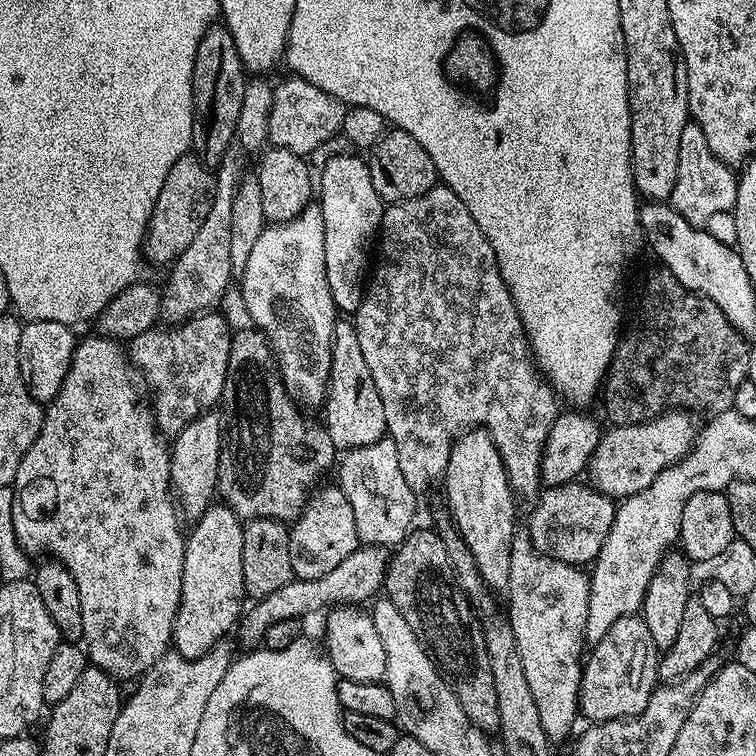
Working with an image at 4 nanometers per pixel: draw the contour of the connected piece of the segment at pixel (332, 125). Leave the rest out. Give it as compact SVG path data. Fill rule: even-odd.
M299 78L278 83L272 90L272 105L268 119L268 140L275 147L285 148L307 157L308 152L320 148L332 135L341 131L344 123L345 105L326 94L316 84Z

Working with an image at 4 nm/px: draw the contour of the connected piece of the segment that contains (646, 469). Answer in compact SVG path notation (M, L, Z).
M673 410L641 424L618 424L609 427L601 435L588 462L587 479L594 485L595 491L613 498L633 496L646 490L646 486L650 486L650 482L654 482L654 478L658 478L662 470L678 463L695 444L698 424L696 426L692 419L694 416L691 411Z

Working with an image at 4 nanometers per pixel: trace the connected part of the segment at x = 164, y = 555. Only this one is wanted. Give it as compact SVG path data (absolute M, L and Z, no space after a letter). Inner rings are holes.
M91 334L79 341L76 345L76 352L72 355L72 365L64 379L64 385L60 387L60 393L52 399L52 403L47 405L44 412L44 422L41 426L40 432L37 434L35 442L30 446L28 453L22 458L21 465L18 466L17 476L14 483L15 500L13 502L13 524L14 534L17 542L20 544L23 551L32 558L40 558L45 552L45 557L59 560L61 564L66 566L66 570L70 570L70 574L74 574L74 582L78 582L78 594L82 598L82 610L84 611L84 640L86 641L86 655L95 667L100 668L107 676L112 677L117 682L125 682L124 680L135 681L137 678L149 672L156 667L158 661L164 657L165 652L169 651L172 644L172 631L174 630L174 618L178 614L178 606L182 598L182 566L184 565L184 545L186 543L185 533L180 533L180 524L182 525L181 517L178 515L177 505L174 503L173 497L170 495L170 462L168 457L170 455L169 445L166 443L165 437L158 431L155 419L151 411L140 409L140 404L136 401L136 388L132 385L133 369L130 367L130 361L126 355L125 349L121 347L115 340L109 340L106 336L99 334Z

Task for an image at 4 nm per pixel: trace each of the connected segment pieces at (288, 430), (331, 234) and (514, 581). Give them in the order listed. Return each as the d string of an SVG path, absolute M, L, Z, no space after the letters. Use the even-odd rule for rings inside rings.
M245 326L241 332L233 331L222 397L224 435L218 462L218 496L241 521L270 518L294 522L308 503L309 495L317 483L316 476L322 475L332 463L332 467L337 463L338 450L327 428L308 428L303 414L280 379L280 369L276 366L272 347L268 345L264 333L251 326Z
M360 154L352 155L356 156L332 156L325 162L320 176L318 172L318 203L322 210L326 246L326 280L330 282L330 294L337 309L344 314L356 313L364 298L366 269L370 264L368 239L379 233L380 219L386 207L378 190L374 190L367 159Z
M520 538L512 545L512 573L508 579L506 615L514 630L514 642L518 642L518 656L522 658L522 671L538 702L538 718L549 741L564 740L576 724L580 712L580 678L582 675L582 629L588 617L590 576L583 567L567 564L544 556L532 546L532 541Z

